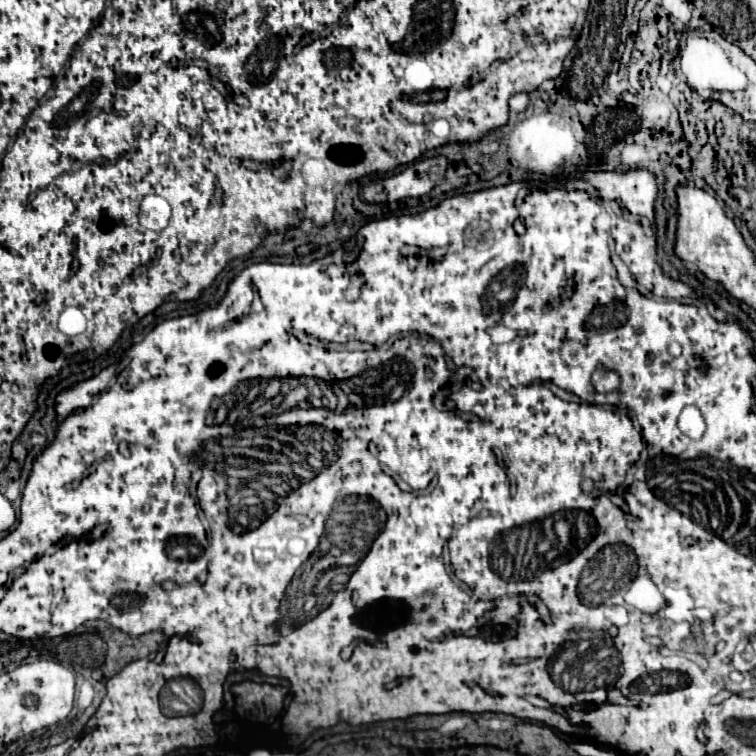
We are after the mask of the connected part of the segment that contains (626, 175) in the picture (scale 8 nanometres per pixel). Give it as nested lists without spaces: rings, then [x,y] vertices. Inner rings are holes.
[[[646,168],[626,172],[586,172],[592,186],[602,194],[604,200],[620,200],[622,206],[636,216],[636,220],[654,220],[654,202],[658,186],[650,180],[654,176]]]

